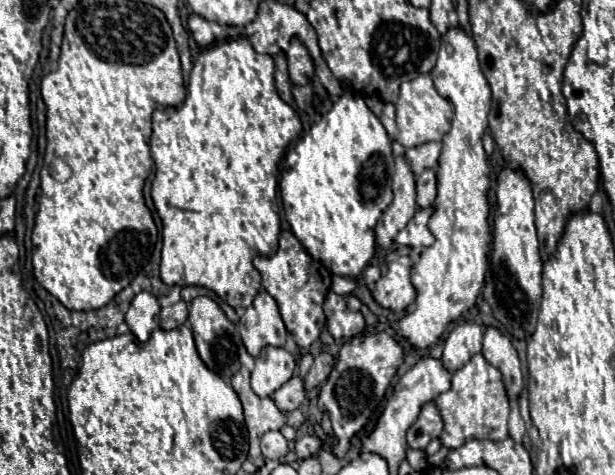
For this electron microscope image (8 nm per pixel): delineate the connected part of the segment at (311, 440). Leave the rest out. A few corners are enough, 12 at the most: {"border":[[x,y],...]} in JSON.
{"border":[[314,434],[296,440],[298,458],[310,458],[322,448]]}

